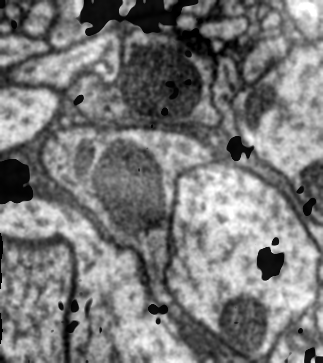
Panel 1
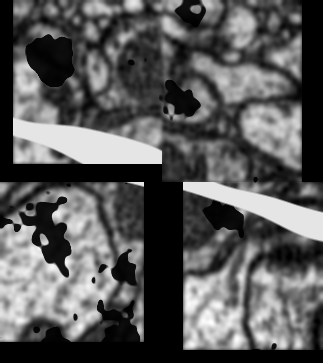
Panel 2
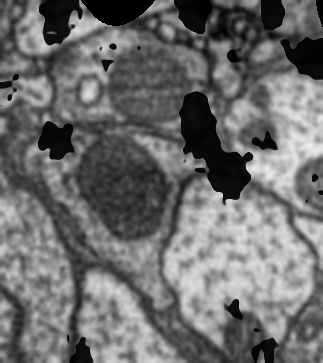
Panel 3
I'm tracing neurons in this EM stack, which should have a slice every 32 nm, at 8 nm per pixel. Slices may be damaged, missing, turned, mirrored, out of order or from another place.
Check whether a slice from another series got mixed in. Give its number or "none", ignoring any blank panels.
none

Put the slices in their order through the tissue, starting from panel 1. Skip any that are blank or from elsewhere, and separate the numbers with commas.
1, 2, 3

